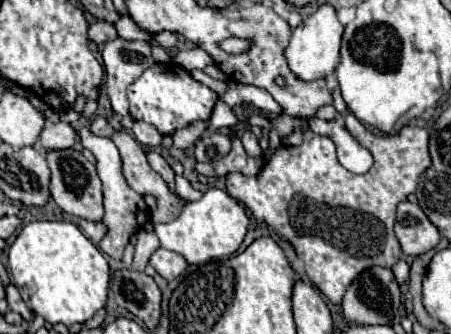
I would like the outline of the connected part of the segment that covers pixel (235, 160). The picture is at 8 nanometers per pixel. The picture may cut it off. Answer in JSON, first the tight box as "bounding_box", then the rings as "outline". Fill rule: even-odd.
{"bounding_box":[197,139,261,177],"outline":[[[233,139],[233,149],[229,155],[225,155],[219,163],[201,165],[197,163],[197,171],[205,177],[225,177],[229,173],[243,173],[243,175],[255,175],[261,167],[261,159],[253,159],[245,153],[239,139]]]}

